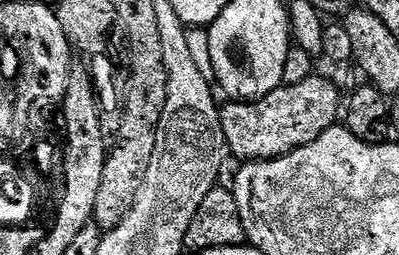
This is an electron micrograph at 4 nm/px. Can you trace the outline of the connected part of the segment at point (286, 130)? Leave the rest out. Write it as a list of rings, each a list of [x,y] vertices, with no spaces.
[[[321,74],[309,76],[304,82],[287,84],[269,92],[260,100],[248,100],[245,102],[226,102],[221,105],[222,125],[224,126],[224,138],[226,147],[231,157],[239,156],[239,161],[274,160],[278,156],[286,156],[296,151],[300,146],[308,146],[308,142],[316,142],[324,130],[335,127],[340,116],[340,104],[338,108],[338,88],[330,80],[325,80]]]

